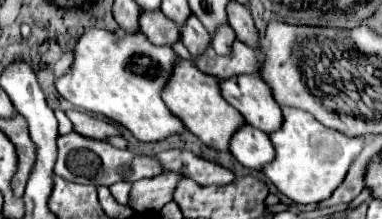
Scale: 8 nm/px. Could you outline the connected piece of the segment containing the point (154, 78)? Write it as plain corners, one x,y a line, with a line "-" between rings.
88,29
76,43
76,61
72,69
56,81
56,89
78,109
108,117
126,127
138,141
162,141
186,129
162,101
162,89
178,61
180,57
172,47
158,47
150,43
144,33
118,35
102,29

